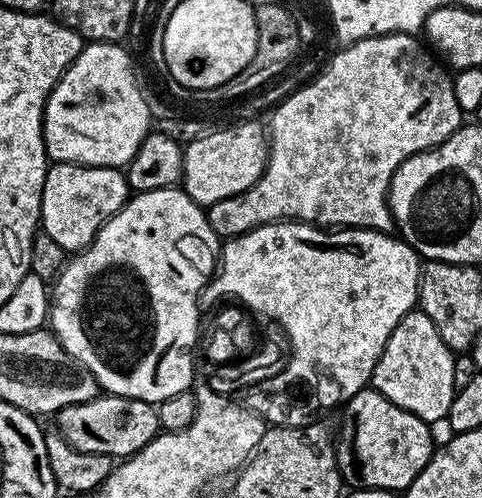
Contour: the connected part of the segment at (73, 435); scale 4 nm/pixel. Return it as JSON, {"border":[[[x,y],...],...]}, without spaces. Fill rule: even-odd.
{"border":[[[98,395],[86,403],[74,403],[60,410],[54,417],[55,428],[66,443],[78,451],[101,453],[113,459],[127,459],[161,432],[156,405],[151,401],[139,401],[129,397]]]}

